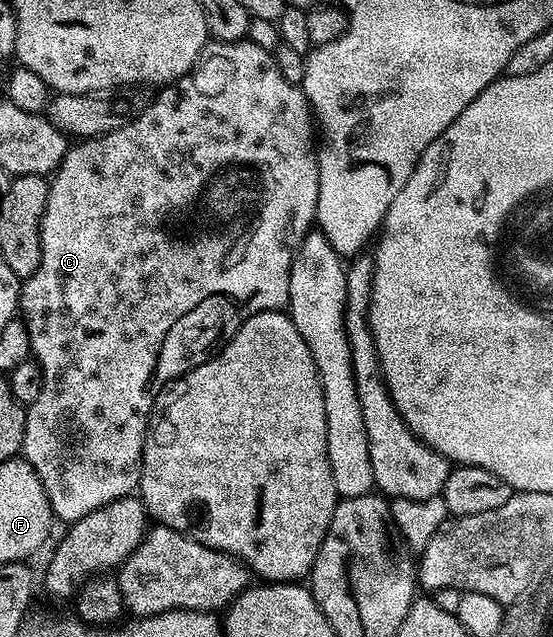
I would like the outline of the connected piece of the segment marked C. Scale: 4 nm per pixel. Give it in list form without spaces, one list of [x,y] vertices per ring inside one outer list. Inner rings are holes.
[[[208,40],[207,46],[201,51],[199,61],[191,68],[180,81],[175,81],[172,85],[160,88],[159,93],[154,94],[153,100],[148,104],[141,115],[137,115],[125,127],[117,131],[109,131],[100,137],[88,137],[74,144],[69,150],[50,178],[47,186],[47,206],[43,212],[43,226],[41,227],[41,267],[32,277],[26,278],[22,282],[19,290],[19,313],[22,321],[27,325],[29,331],[29,343],[31,344],[31,356],[39,362],[43,372],[43,386],[41,395],[26,410],[27,422],[23,432],[23,448],[21,456],[23,460],[29,462],[33,471],[37,471],[37,479],[41,479],[41,487],[45,487],[45,495],[49,499],[49,507],[56,518],[59,517],[66,523],[74,523],[85,519],[89,511],[97,511],[109,503],[113,503],[122,497],[132,496],[138,490],[139,480],[141,479],[141,463],[143,462],[143,444],[145,443],[145,431],[151,418],[151,408],[155,402],[155,395],[162,391],[170,381],[176,377],[182,377],[196,365],[205,363],[220,347],[231,340],[231,336],[237,332],[243,324],[253,315],[258,313],[269,313],[279,311],[288,304],[290,299],[290,269],[295,259],[295,253],[303,238],[312,232],[315,225],[315,208],[317,207],[317,187],[319,186],[319,154],[317,152],[317,129],[313,124],[313,110],[307,101],[307,96],[303,94],[302,88],[294,85],[281,75],[275,62],[272,50],[257,47],[249,40],[242,41],[216,41]]]

